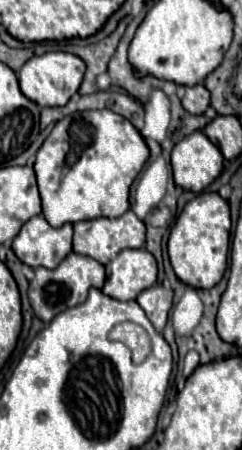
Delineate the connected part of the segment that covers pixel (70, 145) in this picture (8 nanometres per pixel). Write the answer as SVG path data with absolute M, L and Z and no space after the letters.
M84 110L62 118L36 154L34 174L42 198L42 216L52 228L92 218L118 218L130 208L130 184L148 160L140 132L110 110Z

